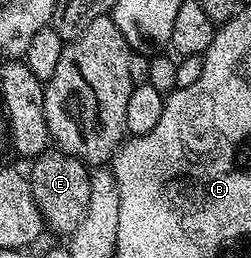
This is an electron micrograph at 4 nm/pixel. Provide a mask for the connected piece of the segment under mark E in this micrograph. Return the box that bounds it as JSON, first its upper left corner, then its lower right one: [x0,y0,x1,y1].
[27,150,91,237]

